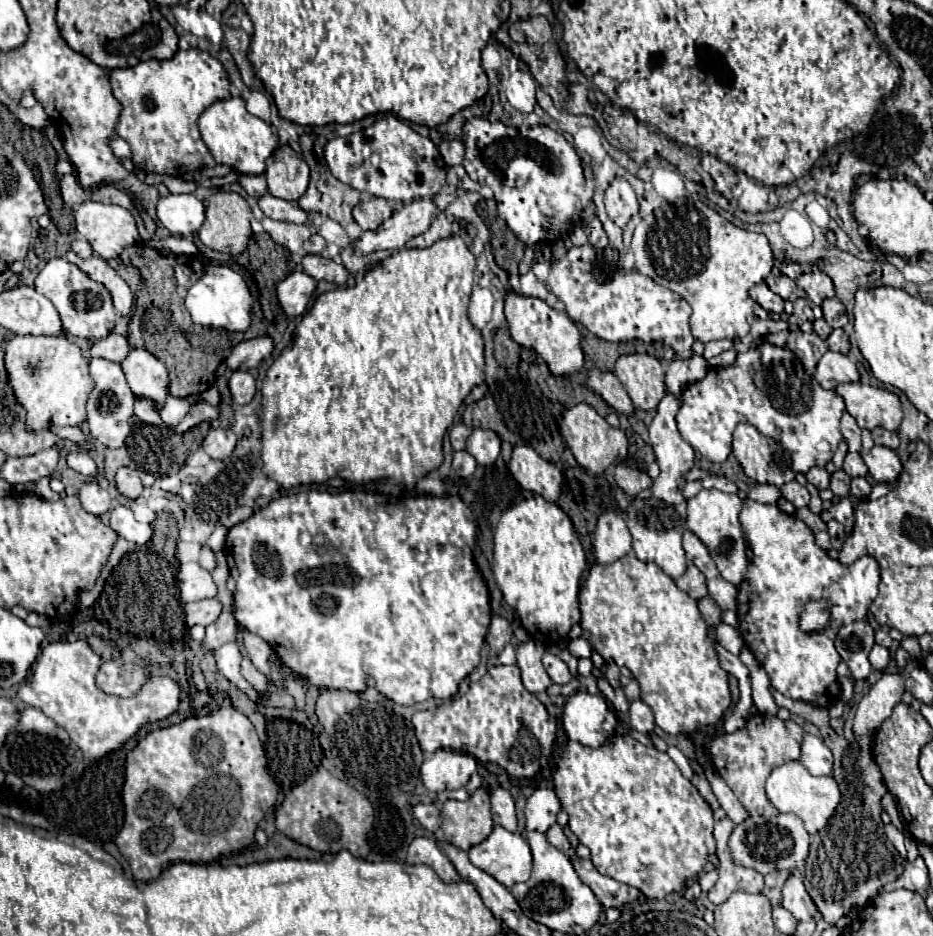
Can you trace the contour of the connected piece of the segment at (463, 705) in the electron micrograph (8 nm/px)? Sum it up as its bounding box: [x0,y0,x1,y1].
[413,665,557,779]

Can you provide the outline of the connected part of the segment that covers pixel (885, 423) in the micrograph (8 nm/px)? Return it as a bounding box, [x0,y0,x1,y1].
[837,383,903,431]

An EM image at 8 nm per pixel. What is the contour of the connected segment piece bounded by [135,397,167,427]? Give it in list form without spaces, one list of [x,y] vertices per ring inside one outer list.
[[[137,397],[137,399],[135,399],[135,415],[137,415],[143,423],[167,427],[167,425],[161,421],[161,417],[159,417],[159,409],[157,409],[157,405],[155,405],[151,399]]]

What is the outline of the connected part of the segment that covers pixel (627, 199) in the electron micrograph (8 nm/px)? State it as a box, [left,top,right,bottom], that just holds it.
[605,177,639,227]

